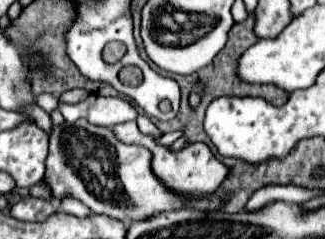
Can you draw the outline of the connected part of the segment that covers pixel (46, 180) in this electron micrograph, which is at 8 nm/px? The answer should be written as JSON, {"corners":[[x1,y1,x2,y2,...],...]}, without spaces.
{"corners":[[86,121,76,123,60,123,52,127,50,133,50,151,46,157,46,173,42,177,42,183,50,187,50,193,54,199,78,199,86,207,92,209,96,215,108,215,118,221,130,223,130,221,142,221,150,215,158,215,162,211,180,211,180,209,198,209,198,211,218,211,226,199,218,199,218,195,202,195,198,199,182,199,182,195,174,195,174,191,166,191,162,183,158,183,152,165,150,165,150,151,140,145,126,145,116,139,114,131,108,127,98,127]]}

